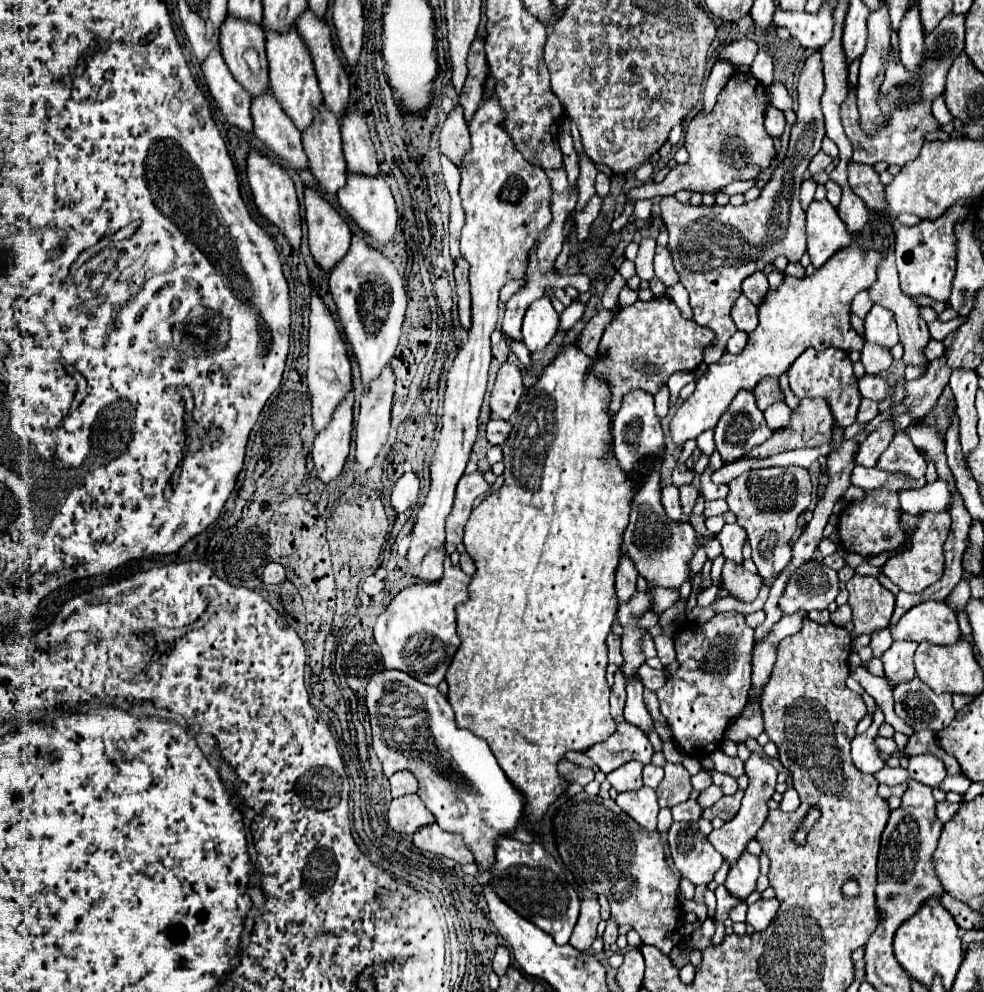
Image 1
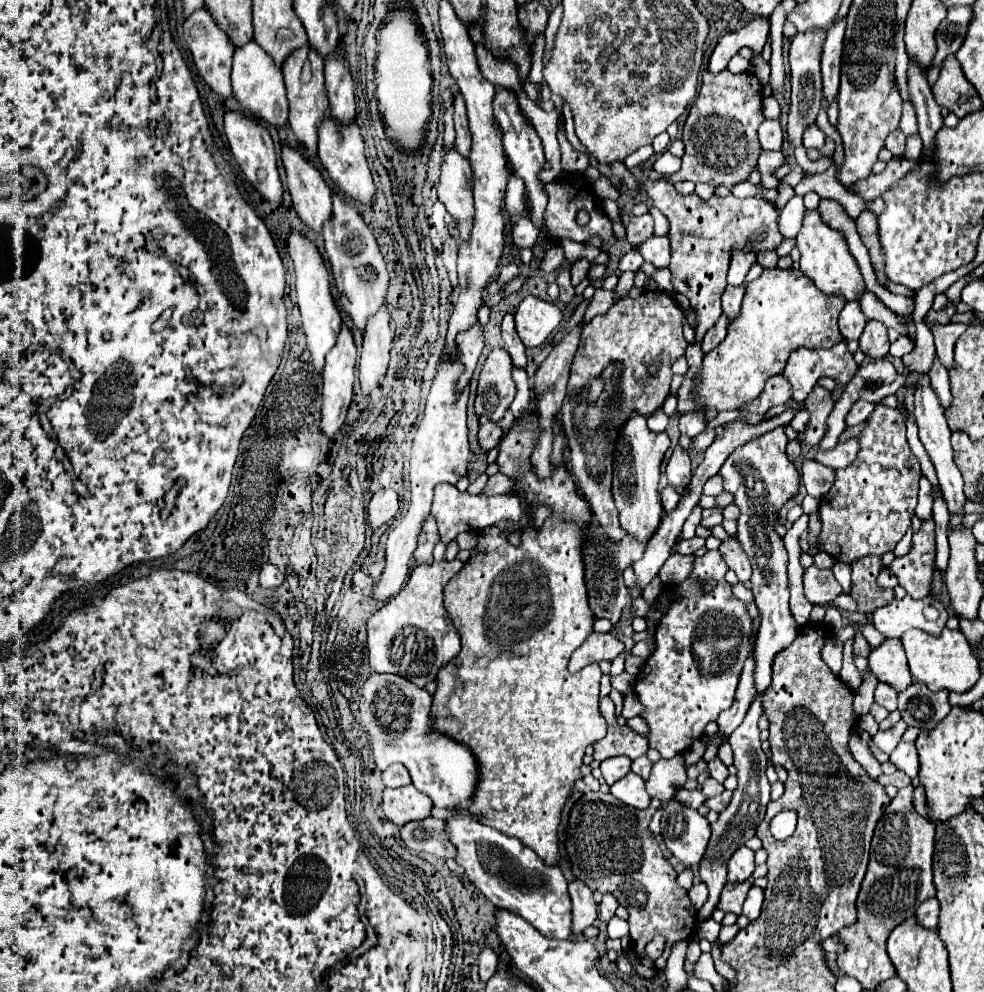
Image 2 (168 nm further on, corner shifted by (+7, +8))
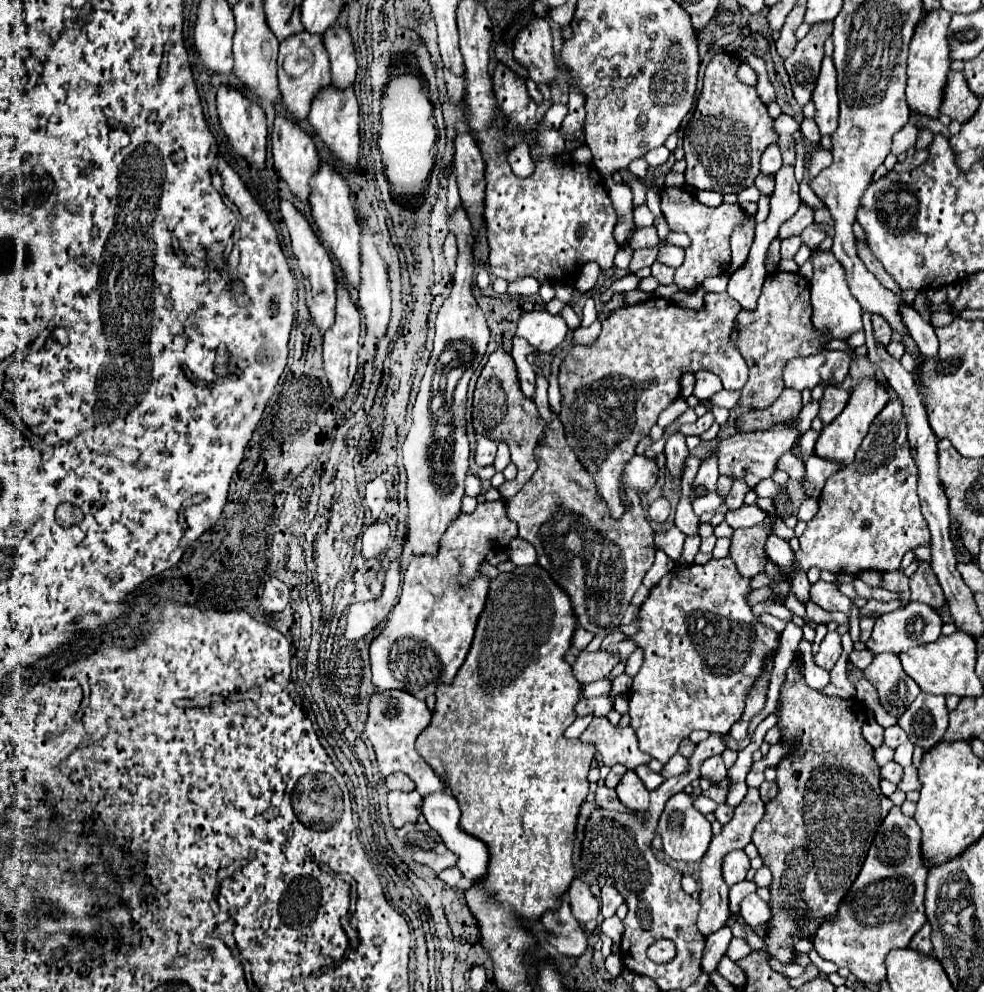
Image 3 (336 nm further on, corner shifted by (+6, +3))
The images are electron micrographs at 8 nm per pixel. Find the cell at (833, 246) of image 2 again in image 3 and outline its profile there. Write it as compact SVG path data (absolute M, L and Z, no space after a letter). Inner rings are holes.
M819 247L811 249L811 263L813 263L813 279L811 279L811 305L813 305L813 325L819 331L829 333L833 339L847 339L855 331L863 327L861 315L863 309L857 299L849 293L849 285L845 281L845 269L833 257L831 251L821 251Z

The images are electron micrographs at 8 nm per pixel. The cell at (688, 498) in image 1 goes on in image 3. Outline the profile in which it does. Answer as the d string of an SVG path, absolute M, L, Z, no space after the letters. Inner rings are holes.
M683 433L673 435L665 443L665 455L667 455L667 469L669 469L671 477L681 479L683 467L685 467L685 459L689 457L689 449L685 445L685 435Z

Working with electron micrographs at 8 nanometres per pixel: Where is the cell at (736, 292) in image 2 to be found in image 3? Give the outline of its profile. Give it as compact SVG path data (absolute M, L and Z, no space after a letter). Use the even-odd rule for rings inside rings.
M709 293L705 295L705 309L695 311L675 305L673 301L651 297L637 305L627 305L617 309L603 321L601 335L591 345L575 345L559 371L559 387L561 387L561 413L559 419L565 427L565 437L569 447L585 465L585 471L593 477L597 491L607 503L611 519L621 519L623 505L619 499L619 481L623 473L623 465L635 455L637 443L649 433L649 429L657 423L659 413L679 397L679 379L685 371L707 369L721 377L725 389L741 389L747 383L747 363L730 340L735 315L741 305L733 301L727 293Z

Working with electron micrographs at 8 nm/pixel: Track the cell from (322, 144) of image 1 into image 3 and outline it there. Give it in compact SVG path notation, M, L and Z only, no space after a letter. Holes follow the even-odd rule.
M307 31L299 33L299 35L293 35L289 39L285 39L279 47L279 89L281 89L281 101L285 105L285 109L295 117L295 119L307 119L309 115L309 109L311 109L311 103L313 103L313 97L317 97L319 89L327 89L331 85L331 73L329 73L329 57L327 57L327 51L323 47L323 39L321 35L311 35ZM301 45L309 45L313 55L315 55L315 61L311 65L309 71L305 71L301 77L293 79L289 77L285 71L283 71L283 59L285 55L297 51Z

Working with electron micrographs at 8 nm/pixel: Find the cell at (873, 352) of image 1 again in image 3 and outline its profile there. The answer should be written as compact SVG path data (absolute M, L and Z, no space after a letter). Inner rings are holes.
M873 315L871 323L873 323L873 337L877 337L877 343L887 347L889 341L891 341L891 333L893 333L889 329L889 323L883 317L877 317L877 315Z

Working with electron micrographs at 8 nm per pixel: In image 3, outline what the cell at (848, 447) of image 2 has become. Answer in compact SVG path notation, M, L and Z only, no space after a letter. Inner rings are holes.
M811 455L805 461L805 467L807 467L807 483L803 485L803 489L807 495L813 495L813 497L819 497L823 483L829 479L829 475L841 471L837 469L837 465L833 465L833 461L825 461L823 457L817 457L817 455Z

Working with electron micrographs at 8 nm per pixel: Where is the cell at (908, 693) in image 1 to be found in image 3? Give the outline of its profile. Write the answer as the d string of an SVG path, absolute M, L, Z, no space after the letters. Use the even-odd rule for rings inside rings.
M919 693L909 709L899 717L899 725L907 731L909 739L925 751L935 747L947 729L947 705L945 697Z

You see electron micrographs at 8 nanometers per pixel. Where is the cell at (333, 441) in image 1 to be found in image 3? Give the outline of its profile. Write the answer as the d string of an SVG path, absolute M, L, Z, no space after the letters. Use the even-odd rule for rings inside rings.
M337 287L337 319L323 337L323 369L335 399L343 399L357 373L357 339L359 339L359 313L343 287Z

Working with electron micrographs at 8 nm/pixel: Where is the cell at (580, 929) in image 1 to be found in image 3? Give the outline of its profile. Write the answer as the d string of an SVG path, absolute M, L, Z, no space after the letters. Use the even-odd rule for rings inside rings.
M575 879L571 883L569 891L567 891L567 897L569 897L569 903L571 903L573 915L575 915L575 919L581 925L585 925L591 919L597 919L597 915L599 915L599 901L591 895L587 883L583 883L581 879Z

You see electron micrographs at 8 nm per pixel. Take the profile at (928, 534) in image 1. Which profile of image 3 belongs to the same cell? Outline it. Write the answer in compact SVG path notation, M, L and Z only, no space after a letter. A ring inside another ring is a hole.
M919 561L917 571L909 577L909 589L911 601L921 601L933 609L939 609L945 603L945 595L937 585L937 577L933 577L933 569L925 561Z

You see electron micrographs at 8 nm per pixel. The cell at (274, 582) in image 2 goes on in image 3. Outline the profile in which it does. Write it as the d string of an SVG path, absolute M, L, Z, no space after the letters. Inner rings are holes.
M271 577L265 583L261 607L265 609L265 613L279 613L287 607L287 603L289 603L289 587L283 581L279 581L277 577Z

